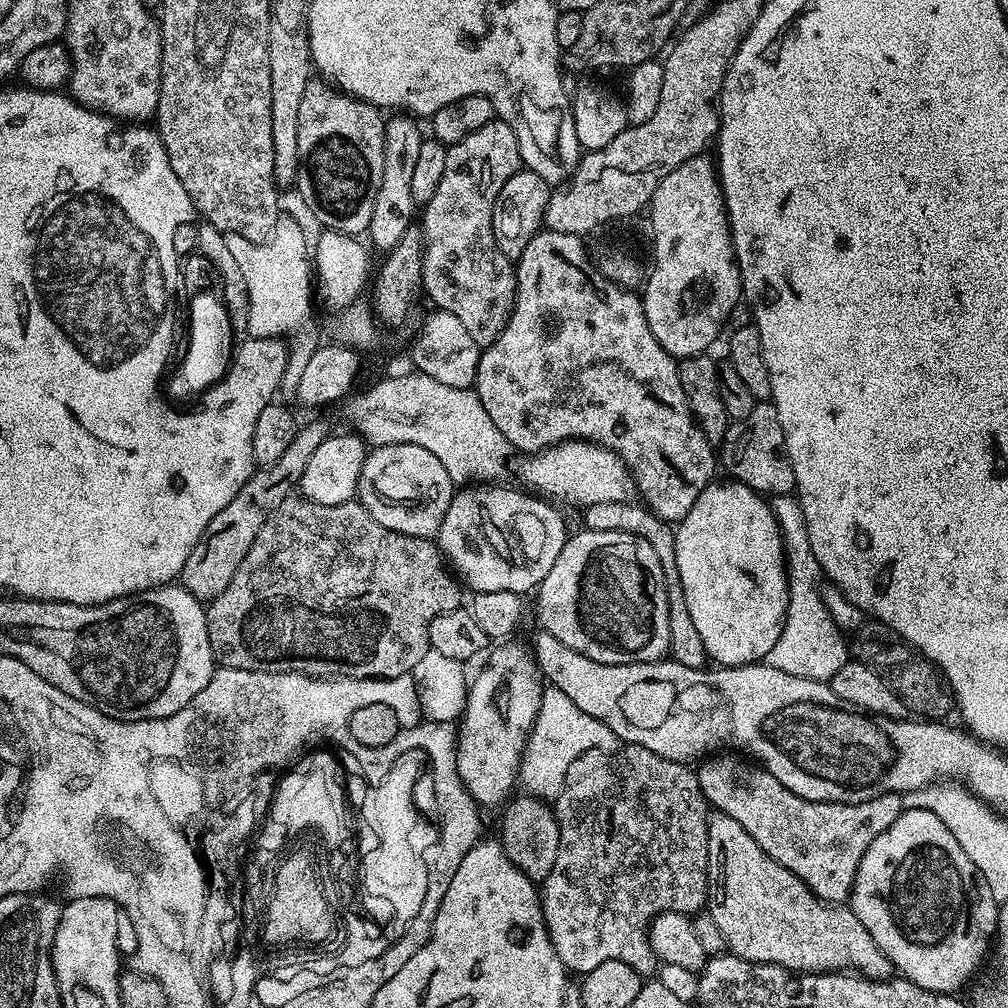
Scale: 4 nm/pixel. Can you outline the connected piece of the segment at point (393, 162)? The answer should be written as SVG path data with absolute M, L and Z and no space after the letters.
M396 114L384 126L384 165L382 166L382 186L378 186L378 198L374 198L374 214L370 214L370 226L366 236L381 250L398 246L398 238L414 223L418 205L410 194L410 181L414 175L414 165L418 159L418 150L422 133L415 119L408 114Z

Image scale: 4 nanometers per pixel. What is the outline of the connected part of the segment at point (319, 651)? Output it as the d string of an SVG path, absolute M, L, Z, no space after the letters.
M289 494L272 511L270 518L266 518L262 530L258 530L250 550L246 550L246 558L242 558L234 578L230 578L230 586L226 586L226 590L222 590L222 594L218 594L207 605L204 614L206 634L215 663L226 668L251 672L300 672L304 676L317 678L392 680L395 676L409 675L412 668L429 650L428 627L430 622L450 610L461 607L462 596L460 600L459 587L461 588L461 585L446 567L446 561L439 547L431 539L398 534L382 526L365 510L364 505L355 499L347 500L346 503L338 506L322 506L302 495Z

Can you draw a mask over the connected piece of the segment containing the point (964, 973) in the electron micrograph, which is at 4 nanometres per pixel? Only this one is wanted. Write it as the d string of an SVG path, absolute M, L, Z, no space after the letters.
M904 808L901 815L868 844L852 882L850 907L858 922L870 930L870 938L883 950L893 969L903 979L931 992L959 993L959 988L963 989L981 971L996 932L997 901L988 895L978 879L976 867L966 858L962 846L954 842L954 834L946 830L942 818L921 808Z

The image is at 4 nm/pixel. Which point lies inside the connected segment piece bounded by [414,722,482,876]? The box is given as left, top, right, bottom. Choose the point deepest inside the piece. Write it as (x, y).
(459, 814)

